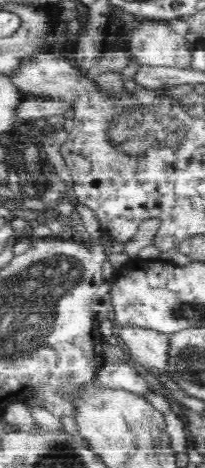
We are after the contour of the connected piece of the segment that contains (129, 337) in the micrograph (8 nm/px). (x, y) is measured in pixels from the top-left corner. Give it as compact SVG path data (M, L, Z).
M117 325L115 334L123 340L131 358L142 367L165 369L169 335L133 325Z

